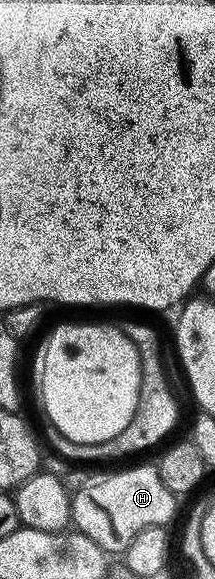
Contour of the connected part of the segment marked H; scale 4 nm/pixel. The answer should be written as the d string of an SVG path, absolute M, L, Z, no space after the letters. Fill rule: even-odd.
M156 466L129 467L126 471L117 471L106 479L97 479L86 487L74 490L71 495L71 523L76 530L84 532L105 552L123 553L135 541L143 529L165 527L173 519L177 511L178 496L163 485L163 477L159 477ZM95 507L103 511L111 529L96 529L94 525Z

